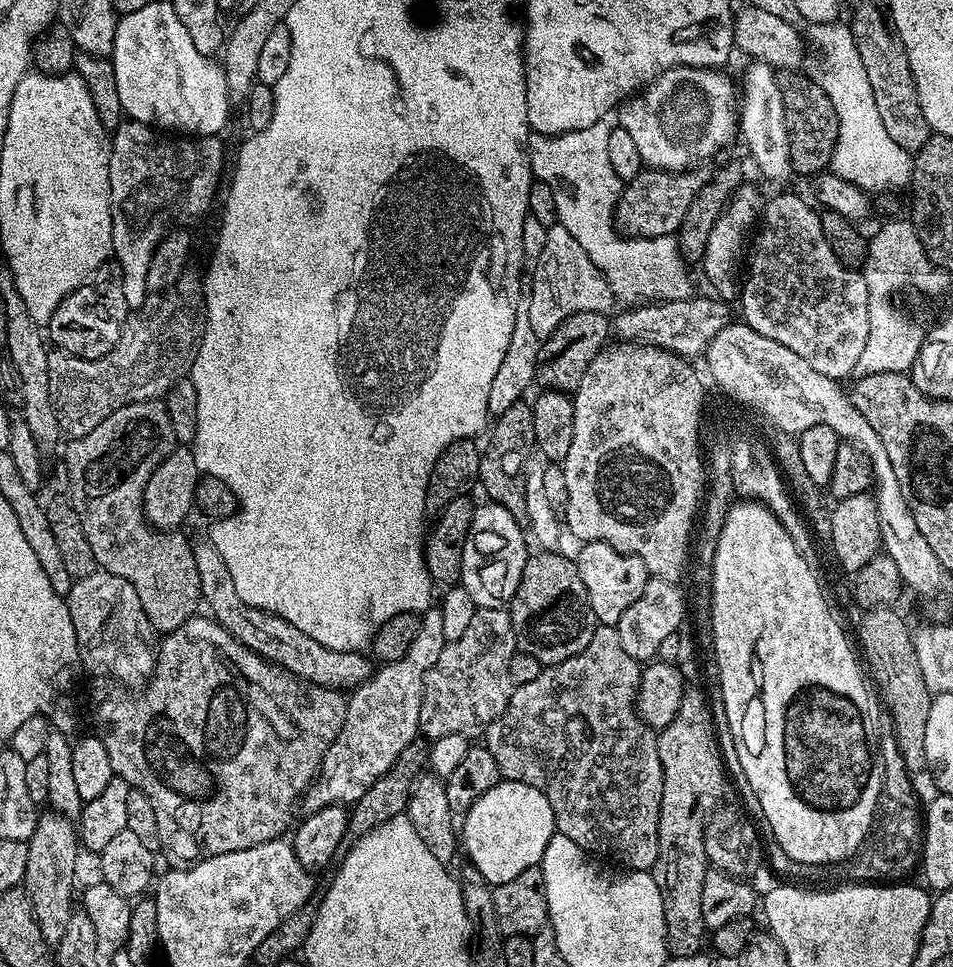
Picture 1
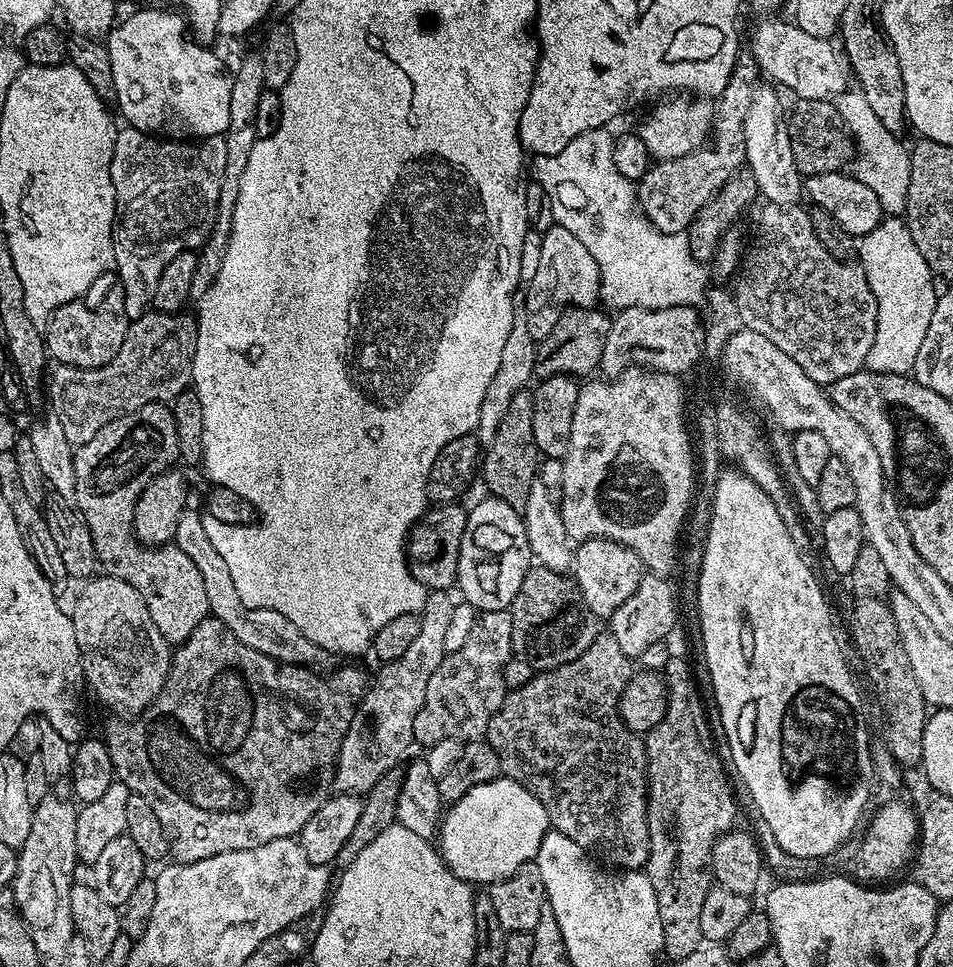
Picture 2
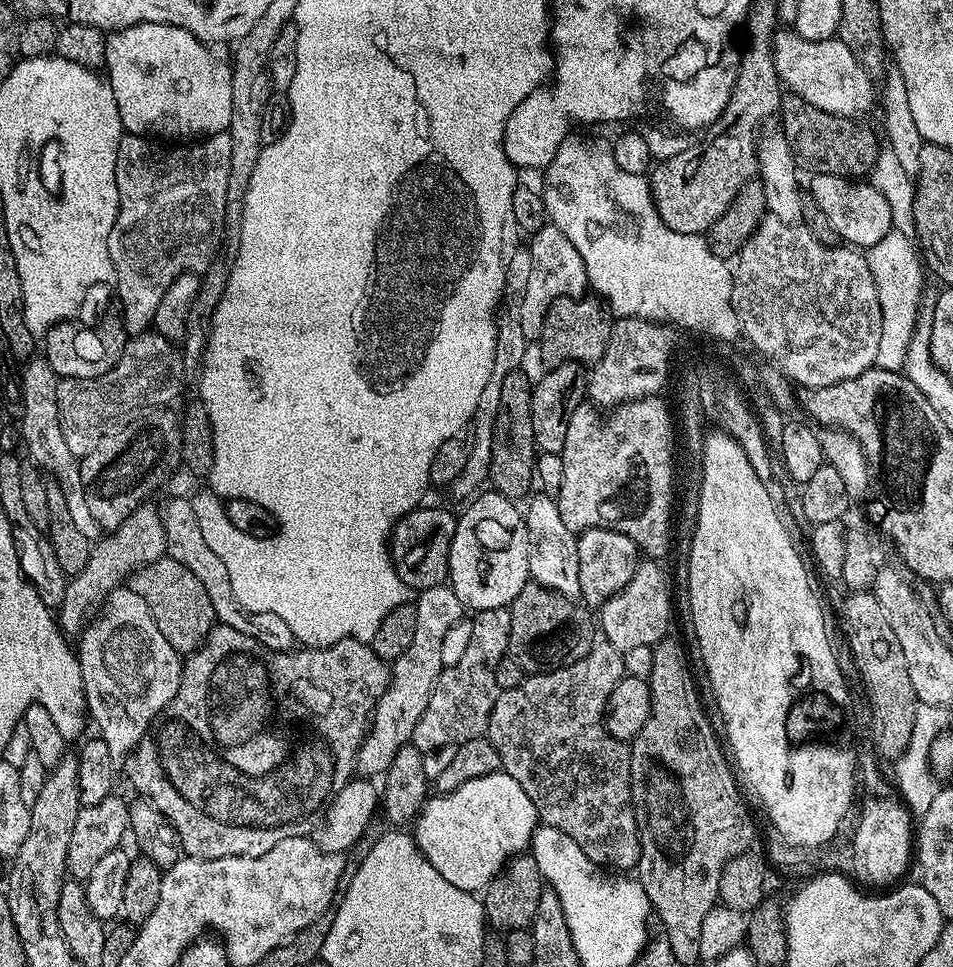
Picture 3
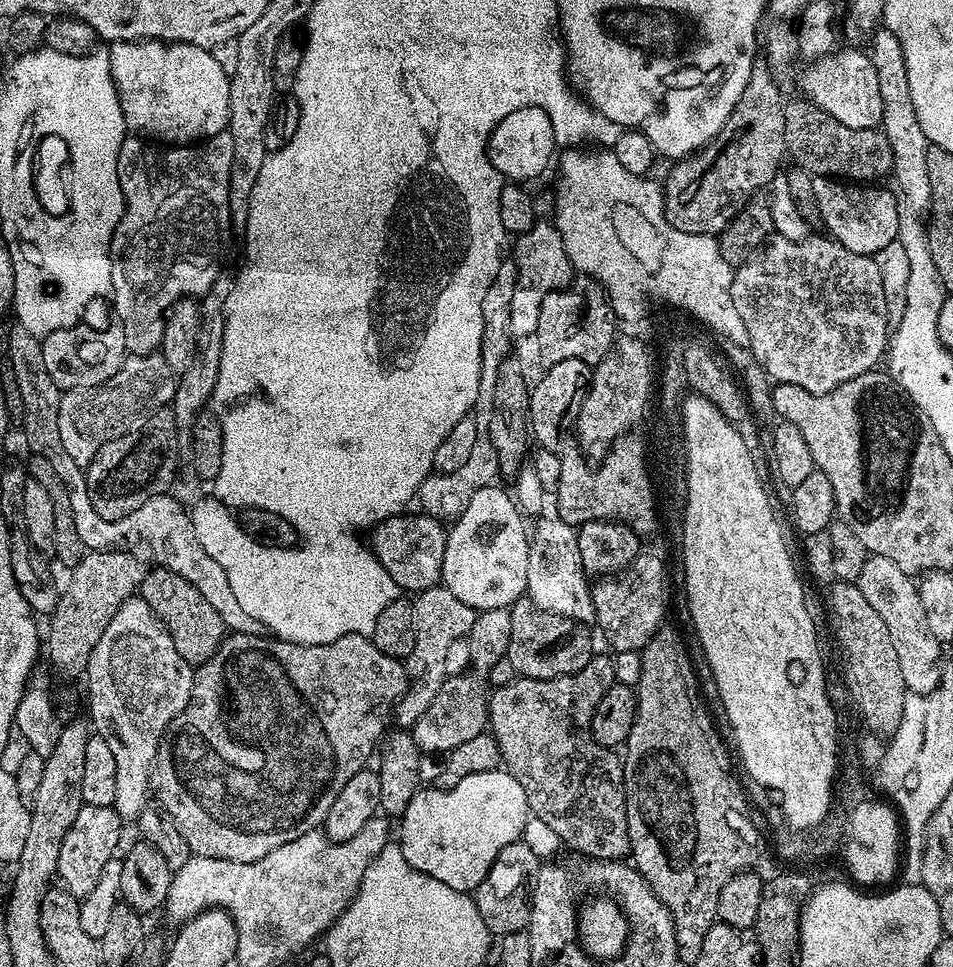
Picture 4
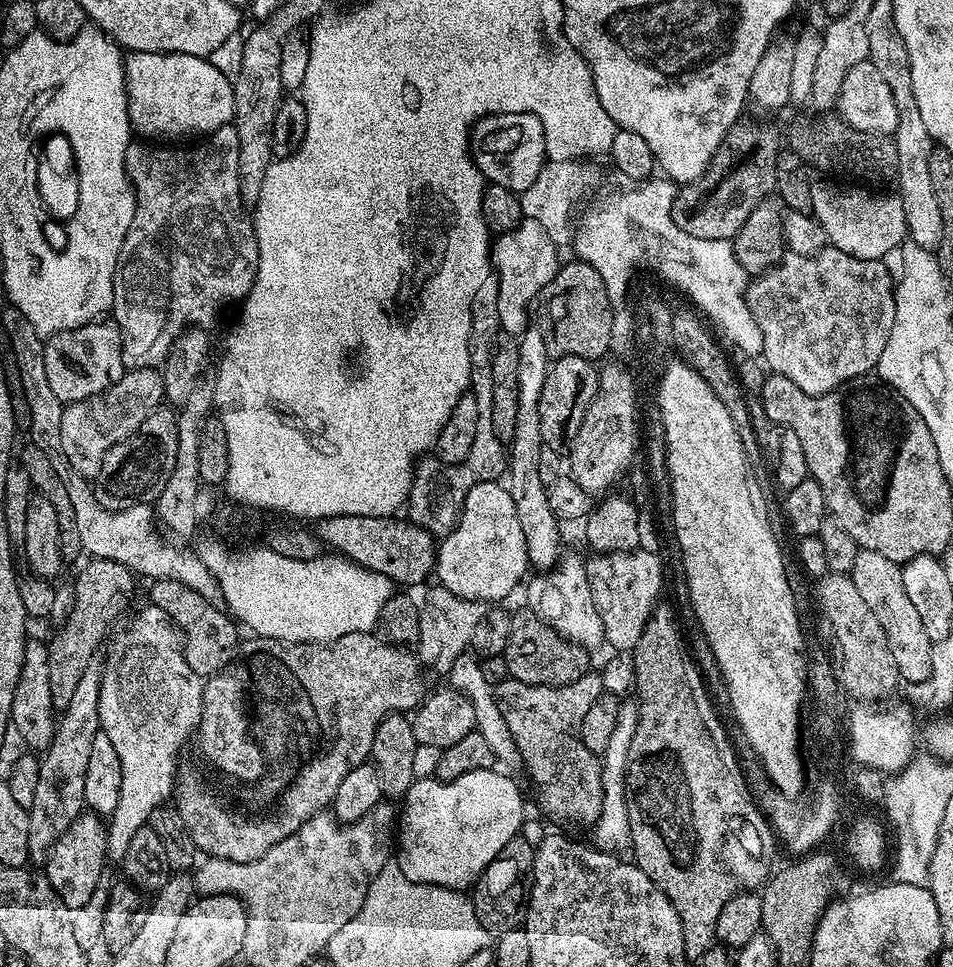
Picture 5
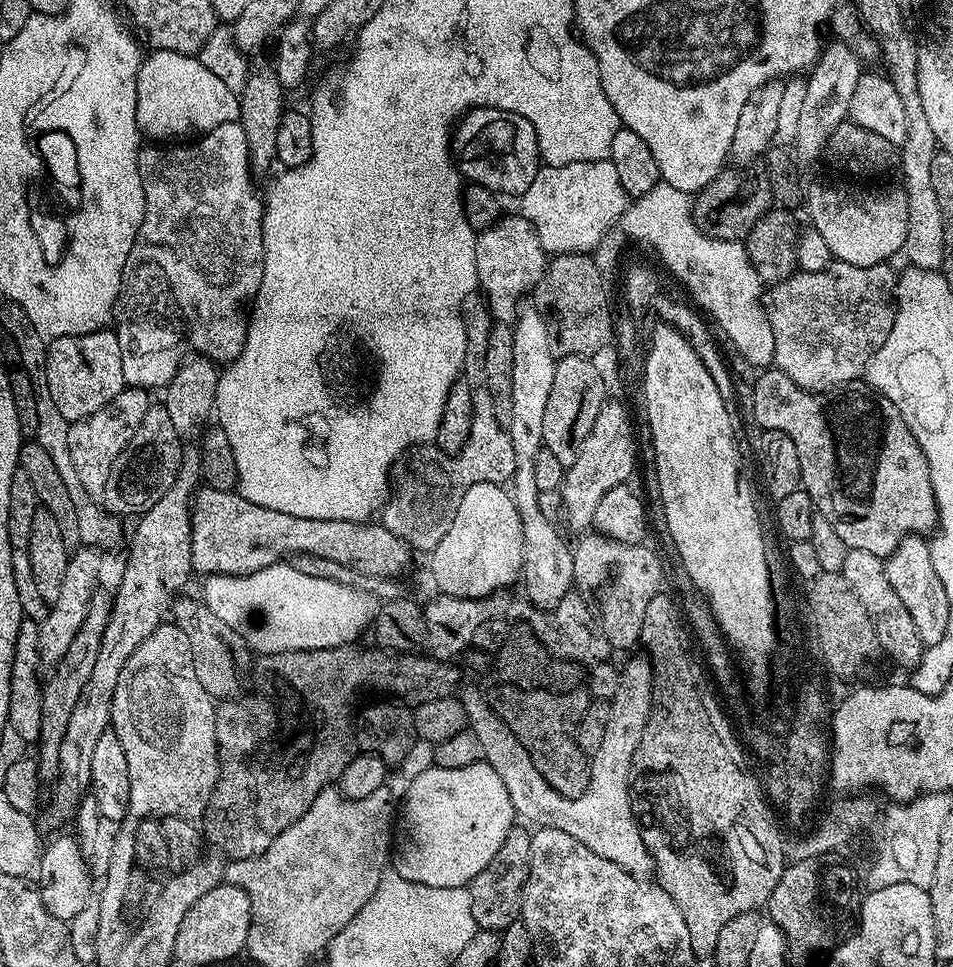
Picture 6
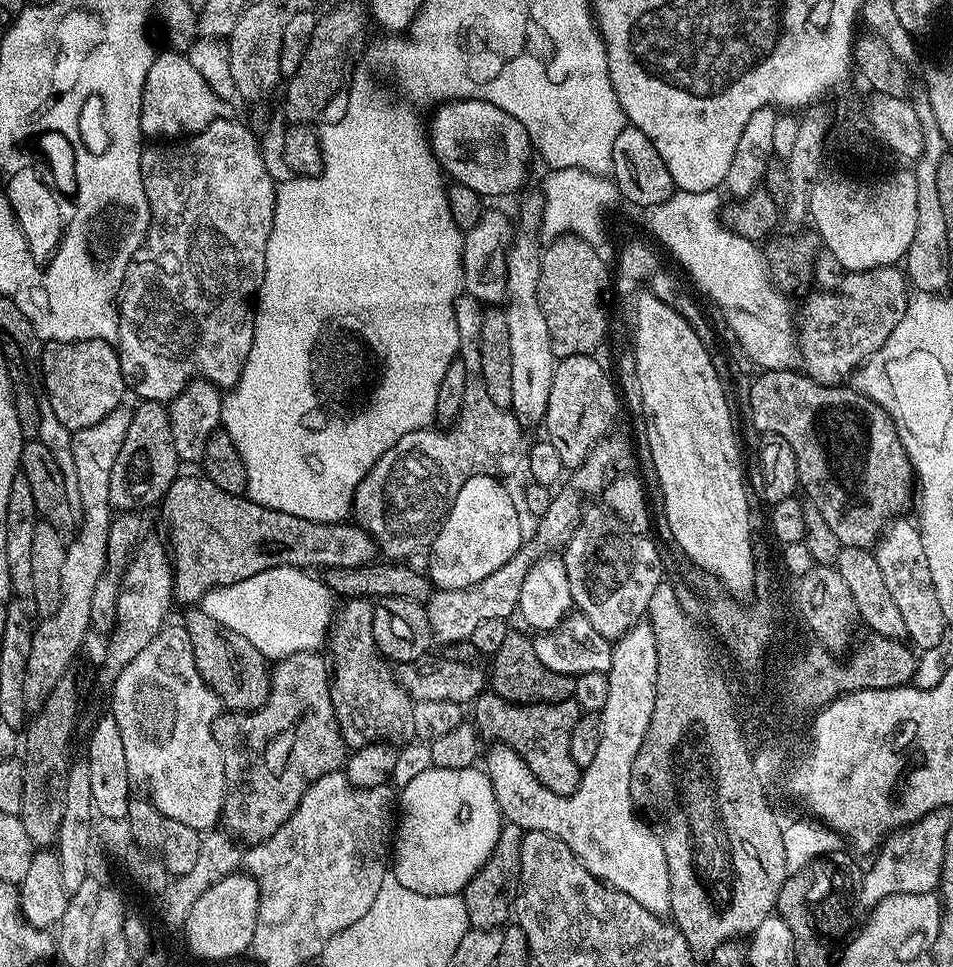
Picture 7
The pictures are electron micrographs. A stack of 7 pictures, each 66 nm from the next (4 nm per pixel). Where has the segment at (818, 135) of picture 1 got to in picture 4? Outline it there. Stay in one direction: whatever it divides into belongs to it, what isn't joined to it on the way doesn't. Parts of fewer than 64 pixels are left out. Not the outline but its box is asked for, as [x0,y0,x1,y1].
[783,98,893,180]

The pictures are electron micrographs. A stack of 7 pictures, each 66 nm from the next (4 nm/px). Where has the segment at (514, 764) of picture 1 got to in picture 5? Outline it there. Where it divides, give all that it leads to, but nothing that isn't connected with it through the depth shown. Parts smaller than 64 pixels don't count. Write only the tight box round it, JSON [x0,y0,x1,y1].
[494,670,605,825]

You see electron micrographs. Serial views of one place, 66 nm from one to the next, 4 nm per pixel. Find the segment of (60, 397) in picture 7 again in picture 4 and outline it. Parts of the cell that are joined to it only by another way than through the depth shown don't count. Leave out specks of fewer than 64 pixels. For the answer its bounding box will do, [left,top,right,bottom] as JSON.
[41,326,126,390]

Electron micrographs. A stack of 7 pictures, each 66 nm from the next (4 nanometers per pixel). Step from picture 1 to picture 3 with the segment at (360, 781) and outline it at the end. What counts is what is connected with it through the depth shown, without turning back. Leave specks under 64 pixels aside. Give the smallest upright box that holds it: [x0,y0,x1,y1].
[355,586,466,778]

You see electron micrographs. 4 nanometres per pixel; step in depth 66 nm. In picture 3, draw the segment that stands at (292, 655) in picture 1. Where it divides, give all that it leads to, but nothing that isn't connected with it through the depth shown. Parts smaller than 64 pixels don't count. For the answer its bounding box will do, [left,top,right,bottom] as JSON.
[162,496,294,652]

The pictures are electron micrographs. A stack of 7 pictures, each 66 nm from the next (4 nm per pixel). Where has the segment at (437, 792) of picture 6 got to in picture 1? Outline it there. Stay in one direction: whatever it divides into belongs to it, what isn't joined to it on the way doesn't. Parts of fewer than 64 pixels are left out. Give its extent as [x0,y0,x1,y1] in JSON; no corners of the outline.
[458,779,557,886]

